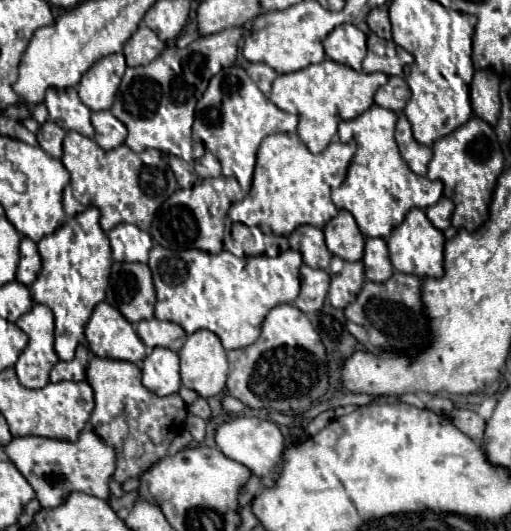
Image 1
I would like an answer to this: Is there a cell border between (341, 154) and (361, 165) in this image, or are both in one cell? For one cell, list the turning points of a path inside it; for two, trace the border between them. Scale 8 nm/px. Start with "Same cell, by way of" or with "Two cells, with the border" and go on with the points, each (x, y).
Two cells, with the border (337, 139), (343, 143), (354, 142), (356, 145), (355, 156), (351, 161), (345, 182), (332, 192), (333, 203), (340, 210)

